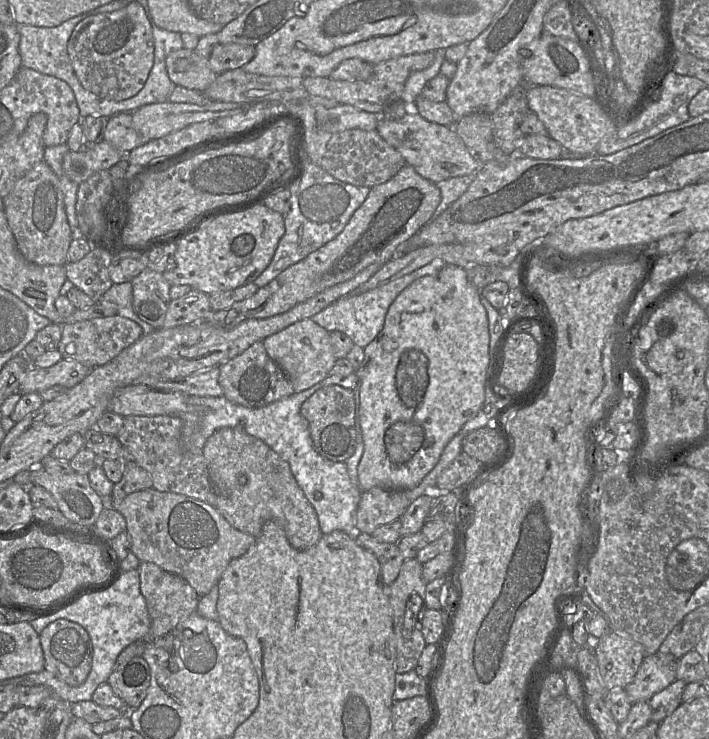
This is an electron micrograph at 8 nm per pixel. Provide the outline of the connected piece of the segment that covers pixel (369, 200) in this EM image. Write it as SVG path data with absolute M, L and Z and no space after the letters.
M406 164L390 180L371 188L364 203L334 239L289 266L252 296L234 303L228 309L211 310L194 323L231 329L247 319L265 319L282 314L325 289L353 278L372 264L385 264L395 257L401 244L433 218L440 201L441 191L435 183L423 178L412 166Z

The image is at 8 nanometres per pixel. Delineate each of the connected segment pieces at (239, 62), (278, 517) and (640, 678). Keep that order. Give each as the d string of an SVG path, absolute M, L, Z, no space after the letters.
M217 43L209 57L209 66L217 75L242 68L256 53L255 46Z
M224 427L215 431L203 448L209 479L217 495L215 508L235 529L257 538L268 521L274 521L283 530L289 544L297 550L314 546L322 537L317 514L297 484L289 463L283 460L262 440L237 428Z
M659 651L645 656L634 680L624 687L631 704L649 701L652 696L674 682L677 679L678 660L671 654Z

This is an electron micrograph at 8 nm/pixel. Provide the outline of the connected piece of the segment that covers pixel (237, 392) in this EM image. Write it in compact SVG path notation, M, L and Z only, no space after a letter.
M257 341L238 356L219 366L219 384L231 402L260 408L292 395L293 385L283 370L269 357L263 341Z

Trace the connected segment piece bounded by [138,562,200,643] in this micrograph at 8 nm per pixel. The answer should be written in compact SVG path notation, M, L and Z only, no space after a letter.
M141 562L138 570L140 591L145 598L150 618L149 632L142 640L145 643L153 643L170 634L181 620L197 612L200 597L185 579L161 569L154 563Z

